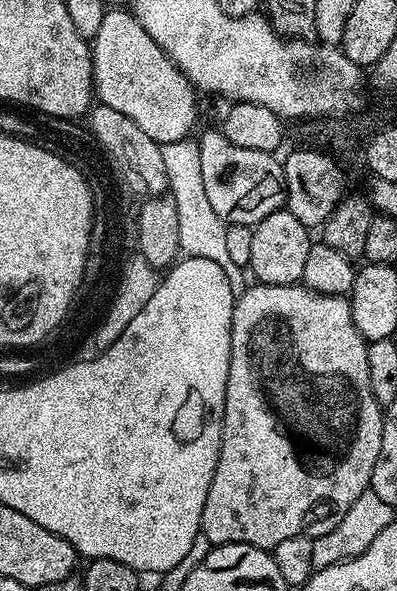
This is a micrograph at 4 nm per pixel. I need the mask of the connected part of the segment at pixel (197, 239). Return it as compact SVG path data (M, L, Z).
M192 138L180 140L177 144L161 145L162 160L166 165L169 195L178 209L178 234L181 253L187 257L207 258L222 267L230 283L233 299L245 292L247 286L242 277L242 268L231 261L227 252L224 220L211 209L203 188L202 160L199 143Z

